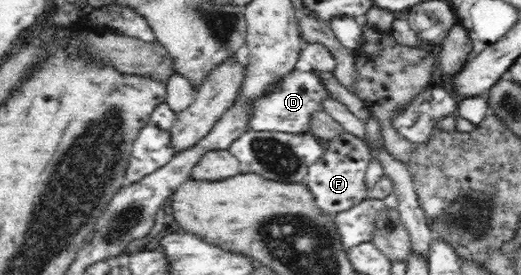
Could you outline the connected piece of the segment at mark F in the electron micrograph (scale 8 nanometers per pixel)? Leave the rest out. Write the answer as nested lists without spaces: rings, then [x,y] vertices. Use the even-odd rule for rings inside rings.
[[[345,131],[336,139],[325,142],[324,156],[315,165],[311,165],[305,179],[319,209],[326,215],[335,217],[368,199],[365,175],[372,160],[371,150],[364,141]]]

